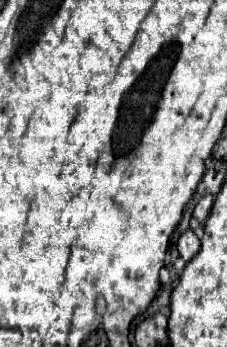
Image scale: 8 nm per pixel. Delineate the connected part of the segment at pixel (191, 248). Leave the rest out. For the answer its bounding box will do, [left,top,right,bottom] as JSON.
[178,228,200,262]

